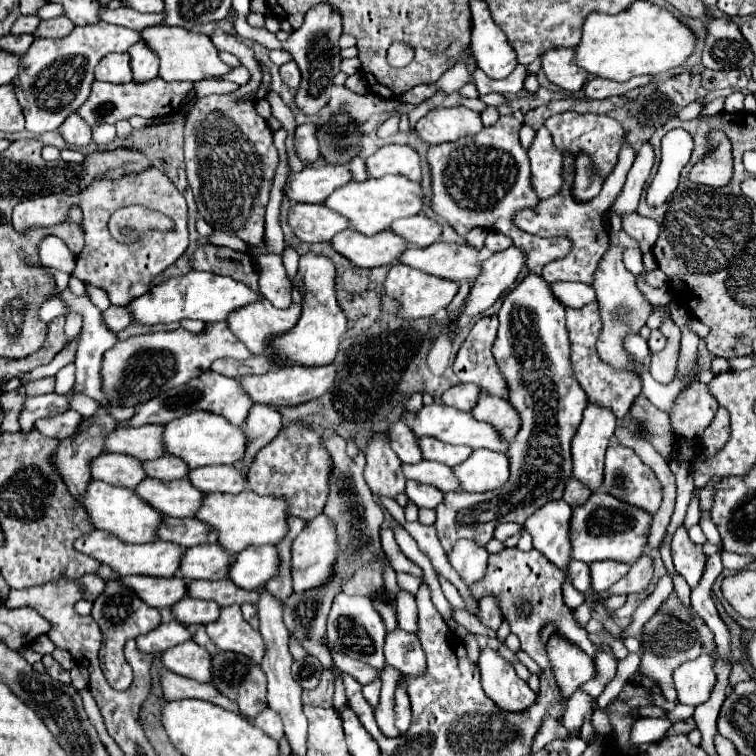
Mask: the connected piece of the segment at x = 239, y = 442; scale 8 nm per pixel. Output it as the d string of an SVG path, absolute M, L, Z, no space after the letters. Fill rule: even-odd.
M188 413L186 417L174 419L168 425L164 425L162 433L162 443L166 447L166 453L180 457L186 461L190 469L204 467L204 465L234 465L242 459L244 447L246 447L246 437L240 427L230 425L224 417L218 417L214 413ZM204 459L228 459L228 461L204 461Z

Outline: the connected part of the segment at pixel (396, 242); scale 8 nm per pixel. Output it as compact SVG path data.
M344 229L334 235L330 243L336 253L344 255L360 269L390 265L406 249L406 241L402 241L402 237L394 237L388 231L366 237L362 233L354 233L352 229Z

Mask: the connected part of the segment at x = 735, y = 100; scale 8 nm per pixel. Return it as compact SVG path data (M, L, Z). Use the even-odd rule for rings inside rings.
M734 91L732 95L726 97L726 113L740 113L742 111L742 101L744 101L744 95L740 91Z

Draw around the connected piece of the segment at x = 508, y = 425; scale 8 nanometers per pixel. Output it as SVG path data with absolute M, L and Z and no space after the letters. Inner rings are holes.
M482 393L470 413L478 421L494 425L502 441L512 441L514 433L518 433L518 425L520 425L518 413L514 413L514 407L508 401Z

